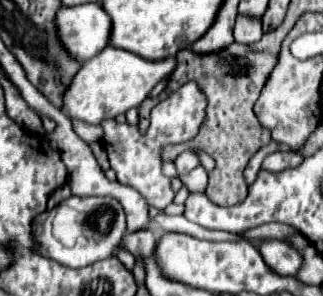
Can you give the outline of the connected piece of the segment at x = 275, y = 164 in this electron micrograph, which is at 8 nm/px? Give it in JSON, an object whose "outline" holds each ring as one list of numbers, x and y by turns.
{"outline":[[274,152,274,154,270,154,270,156,264,160,262,168,272,170,272,172,278,172,278,170,286,170,286,168,296,168,300,162,302,162,302,156,298,156,298,154]]}

